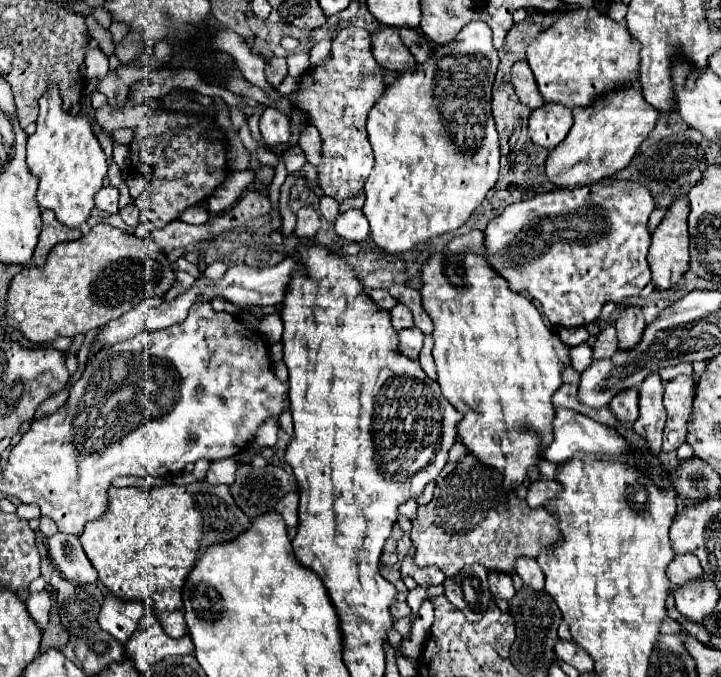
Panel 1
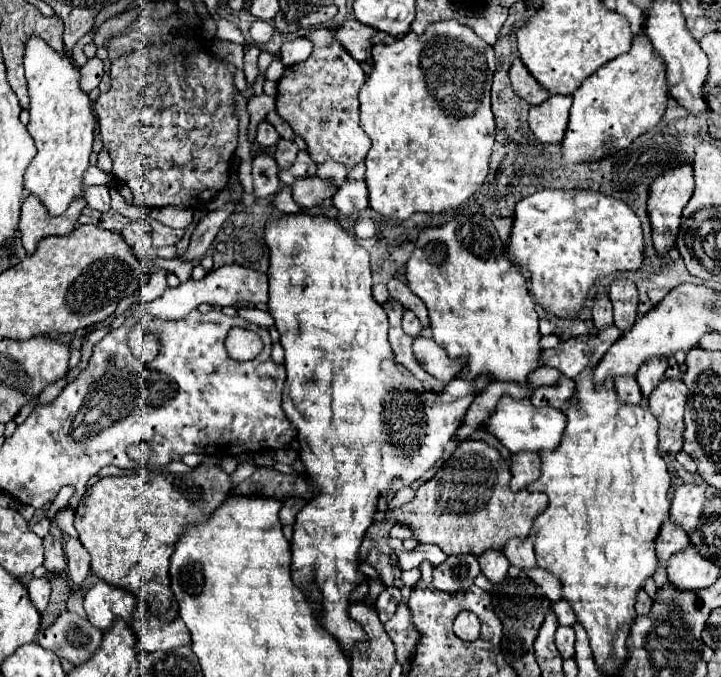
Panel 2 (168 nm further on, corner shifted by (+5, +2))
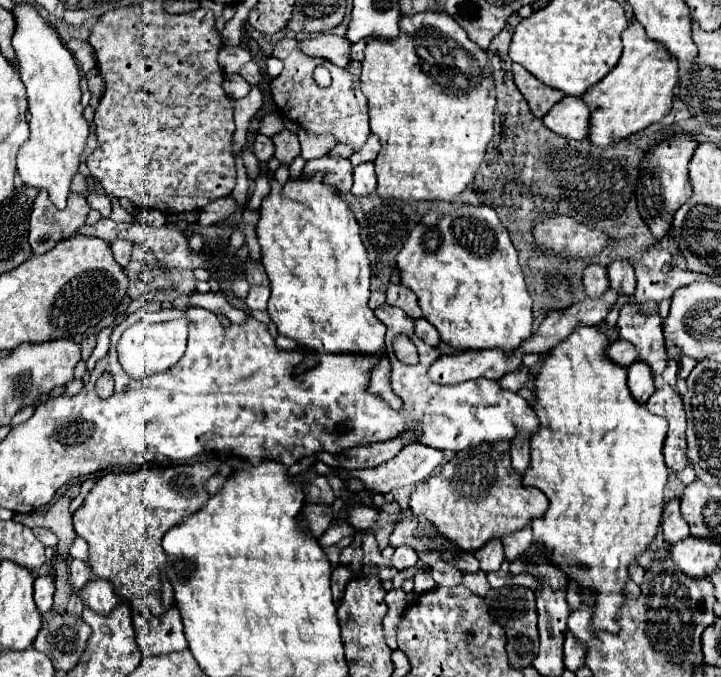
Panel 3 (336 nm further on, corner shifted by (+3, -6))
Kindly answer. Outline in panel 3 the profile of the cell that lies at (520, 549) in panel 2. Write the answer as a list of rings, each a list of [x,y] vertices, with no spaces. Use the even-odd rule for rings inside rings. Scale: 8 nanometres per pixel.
[[[529,525],[525,529],[521,529],[521,533],[513,533],[513,537],[503,537],[503,547],[505,547],[505,559],[511,563],[515,559],[519,559],[533,543],[531,537],[531,529]]]

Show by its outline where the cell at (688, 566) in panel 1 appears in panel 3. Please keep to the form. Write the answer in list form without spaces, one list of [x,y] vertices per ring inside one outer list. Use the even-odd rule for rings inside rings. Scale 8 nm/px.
[[[673,499],[665,505],[663,509],[663,521],[661,521],[661,527],[663,527],[663,535],[665,535],[665,541],[669,545],[675,545],[679,541],[683,541],[685,537],[689,537],[689,525],[685,523],[685,519],[681,517],[679,513],[679,501]]]

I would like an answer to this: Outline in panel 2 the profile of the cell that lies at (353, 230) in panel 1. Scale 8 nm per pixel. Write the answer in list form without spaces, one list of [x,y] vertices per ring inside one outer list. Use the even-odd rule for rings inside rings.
[[[345,179],[345,183],[335,193],[333,203],[335,203],[335,209],[345,213],[345,215],[361,213],[363,209],[367,209],[369,197],[367,197],[367,183],[365,183],[365,179],[361,179],[361,181]]]

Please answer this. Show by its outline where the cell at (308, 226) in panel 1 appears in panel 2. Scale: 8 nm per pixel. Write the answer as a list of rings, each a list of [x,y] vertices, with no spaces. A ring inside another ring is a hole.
[[[317,175],[295,179],[293,183],[293,199],[301,209],[311,209],[315,205],[321,205],[325,199],[331,199],[335,191],[337,187],[331,179],[321,179]]]

